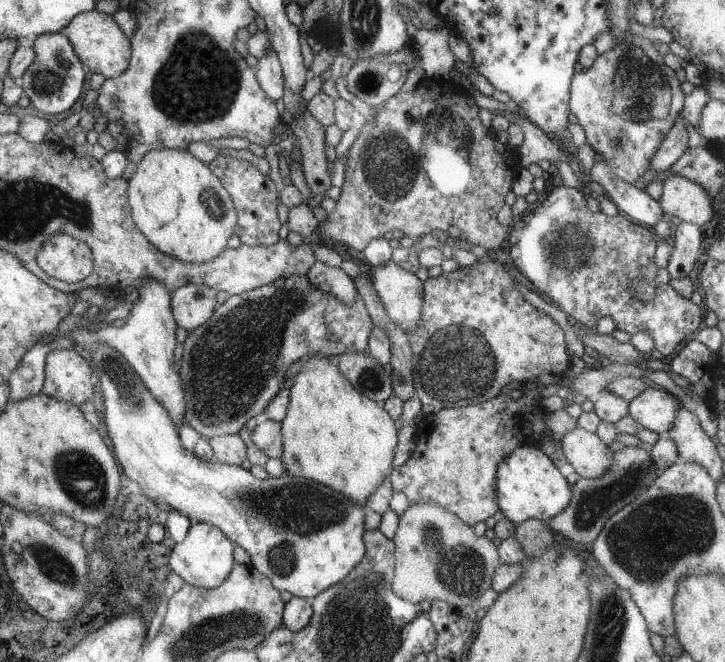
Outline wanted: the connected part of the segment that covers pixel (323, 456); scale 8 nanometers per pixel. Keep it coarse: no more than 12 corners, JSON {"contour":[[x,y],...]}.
{"contour":[[308,356],[281,422],[291,475],[364,508],[398,428]]}

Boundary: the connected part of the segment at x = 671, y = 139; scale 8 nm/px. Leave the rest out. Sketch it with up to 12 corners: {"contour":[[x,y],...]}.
{"contour":[[678,116],[650,171],[666,172],[686,152],[686,120]]}

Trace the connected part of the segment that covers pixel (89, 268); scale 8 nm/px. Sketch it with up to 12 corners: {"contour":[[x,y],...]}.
{"contour":[[62,232],[37,261],[48,276],[80,282],[93,271],[88,246]]}

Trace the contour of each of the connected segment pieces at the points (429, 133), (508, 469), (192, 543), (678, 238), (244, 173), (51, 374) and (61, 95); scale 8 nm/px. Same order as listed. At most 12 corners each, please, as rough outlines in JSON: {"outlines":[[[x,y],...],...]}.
{"outlines":[[[460,92],[375,106],[322,240],[496,250],[522,166]],[[522,447],[498,467],[503,517],[546,522],[573,500],[550,456]],[[192,524],[168,560],[185,583],[216,588],[237,544],[221,528]],[[674,226],[671,278],[689,276],[702,254],[701,227]],[[249,161],[208,164],[238,210],[241,244],[280,241],[278,190]],[[74,349],[46,356],[42,394],[68,404],[94,394],[94,370]],[[60,32],[36,37],[24,95],[44,114],[70,110],[86,68]]]}

